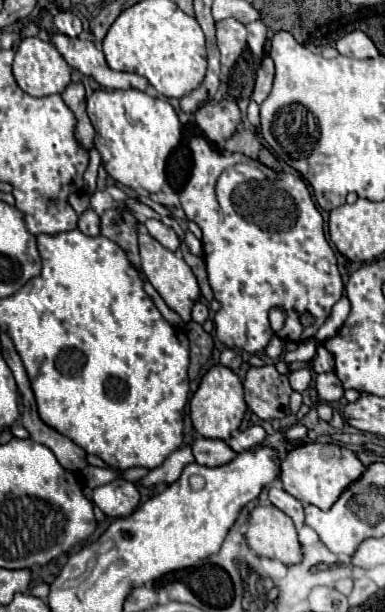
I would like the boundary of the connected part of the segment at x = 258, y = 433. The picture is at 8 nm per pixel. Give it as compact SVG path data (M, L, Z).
M250 427L250 429L246 429L246 431L236 433L236 435L228 441L228 445L230 445L232 451L242 453L242 451L252 449L254 445L262 443L264 439L266 439L266 431L264 431L262 427Z

